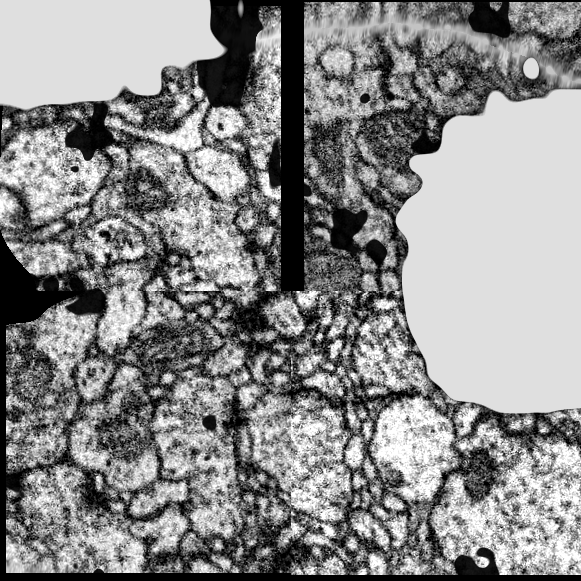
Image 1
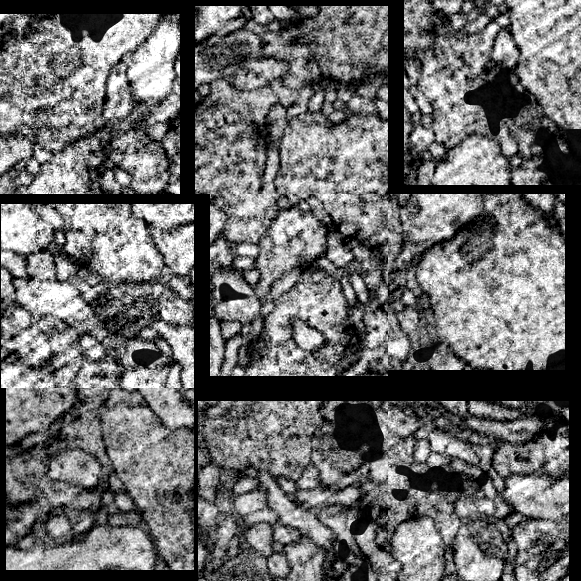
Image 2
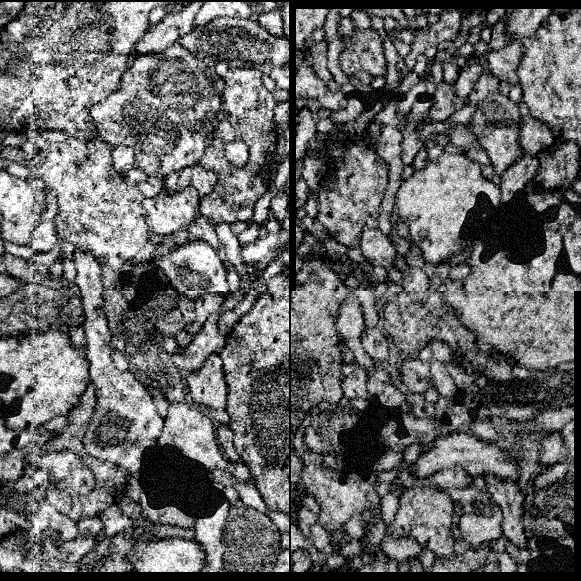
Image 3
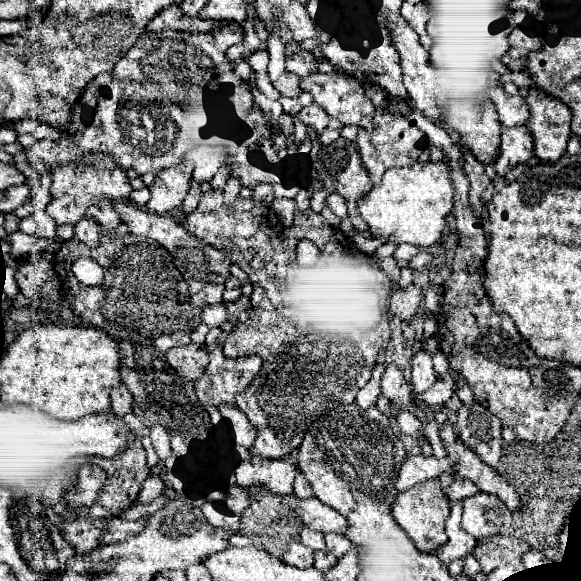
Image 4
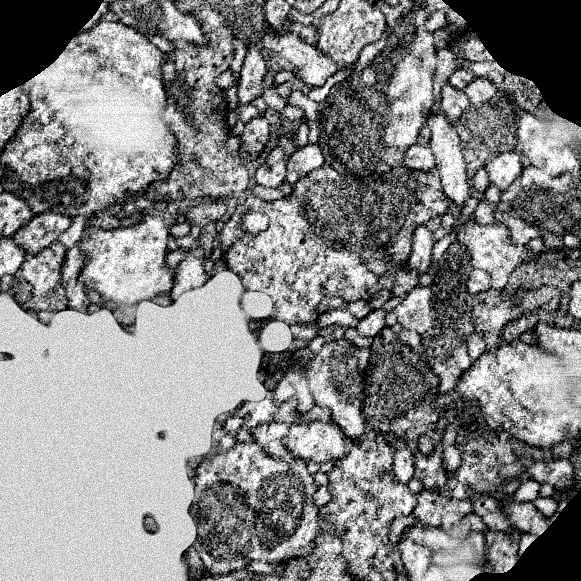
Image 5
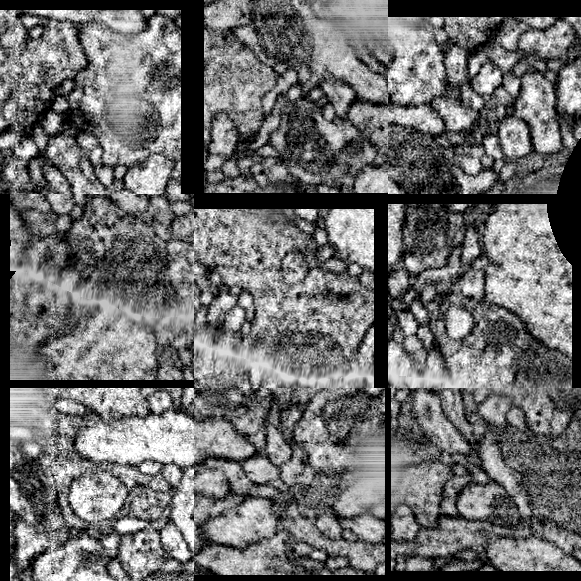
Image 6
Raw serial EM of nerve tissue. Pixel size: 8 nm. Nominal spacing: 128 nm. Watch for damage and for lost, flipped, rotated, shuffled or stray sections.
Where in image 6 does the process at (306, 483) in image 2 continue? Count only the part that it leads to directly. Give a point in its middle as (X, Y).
(260, 469)

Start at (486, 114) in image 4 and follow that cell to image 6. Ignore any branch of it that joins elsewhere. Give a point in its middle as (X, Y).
(290, 30)

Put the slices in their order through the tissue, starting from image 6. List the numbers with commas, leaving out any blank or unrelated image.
6, 4, 5, 3, 1, 2

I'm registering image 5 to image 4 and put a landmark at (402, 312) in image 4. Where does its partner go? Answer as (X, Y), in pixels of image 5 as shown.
(225, 198)

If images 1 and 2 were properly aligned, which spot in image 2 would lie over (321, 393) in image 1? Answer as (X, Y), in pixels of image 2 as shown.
(371, 130)

